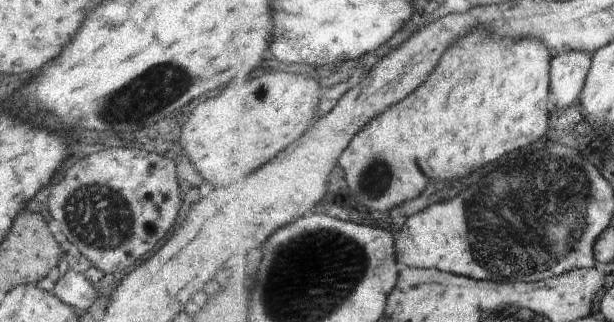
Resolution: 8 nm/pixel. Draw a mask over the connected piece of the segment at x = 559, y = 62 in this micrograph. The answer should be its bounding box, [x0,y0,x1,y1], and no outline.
[552,51,594,108]

